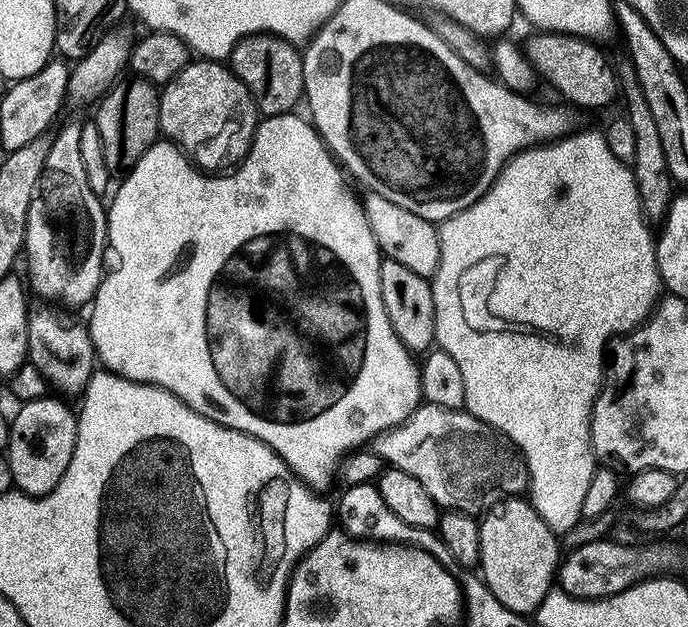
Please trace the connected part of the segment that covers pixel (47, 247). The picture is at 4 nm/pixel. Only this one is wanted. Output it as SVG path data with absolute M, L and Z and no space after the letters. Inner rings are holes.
M76 120L62 124L52 136L40 181L26 214L22 256L25 261L28 259L27 283L32 292L36 291L44 299L41 301L76 308L79 304L91 305L106 275L104 252L106 256L108 213L105 201L96 196L94 190L90 190L90 182L86 182L80 153L84 124Z

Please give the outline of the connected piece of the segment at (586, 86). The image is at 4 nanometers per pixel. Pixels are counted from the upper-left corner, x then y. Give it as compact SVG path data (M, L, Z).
M541 31L532 34L528 41L523 41L524 57L531 62L537 75L557 88L569 105L577 104L580 108L604 108L612 99L616 100L618 91L615 74L610 60L604 57L599 43L584 40L581 36L565 36L563 32Z

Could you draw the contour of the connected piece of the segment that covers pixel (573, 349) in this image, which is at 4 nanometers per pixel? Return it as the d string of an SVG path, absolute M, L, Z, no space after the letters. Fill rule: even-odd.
M576 130L561 139L517 152L505 164L490 190L486 190L486 194L478 198L478 202L443 221L438 228L440 257L436 274L430 280L436 311L435 343L439 351L450 354L450 358L458 362L458 370L462 370L462 382L466 385L466 411L488 425L489 429L499 433L522 457L528 470L527 491L532 492L532 509L539 514L542 522L546 522L546 526L550 526L550 530L557 534L568 532L576 523L581 523L582 501L586 499L590 478L598 467L597 457L592 455L590 418L592 403L596 401L596 395L600 393L600 385L604 379L606 349L613 338L639 328L648 319L648 315L652 313L652 309L662 296L654 236L653 233L648 233L647 226L649 227L640 206L633 169L614 158L614 154L610 154L610 146L603 131Z

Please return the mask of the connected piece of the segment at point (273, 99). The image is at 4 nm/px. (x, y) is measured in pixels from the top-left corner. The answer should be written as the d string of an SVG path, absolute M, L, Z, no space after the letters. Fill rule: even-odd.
M259 32L242 38L234 46L230 57L234 75L245 84L256 100L256 107L264 116L291 112L304 95L304 58L297 45L275 36L273 32Z

